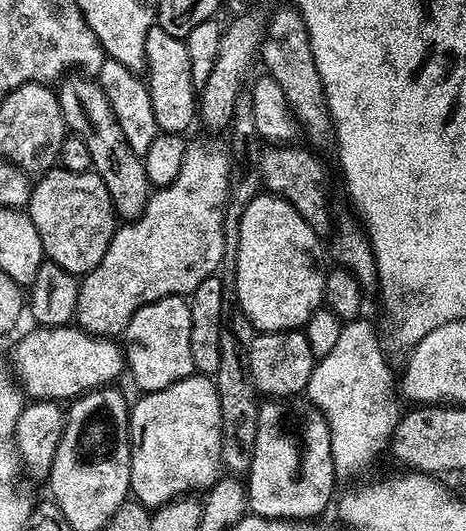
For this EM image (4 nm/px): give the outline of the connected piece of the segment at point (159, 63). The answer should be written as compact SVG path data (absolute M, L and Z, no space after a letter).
M156 23L147 31L147 47L145 48L145 67L147 70L147 84L151 95L151 111L155 111L155 123L162 133L186 132L185 128L192 123L193 117L199 113L199 93L191 83L191 59L187 59L187 47L184 40L175 35L167 35Z

